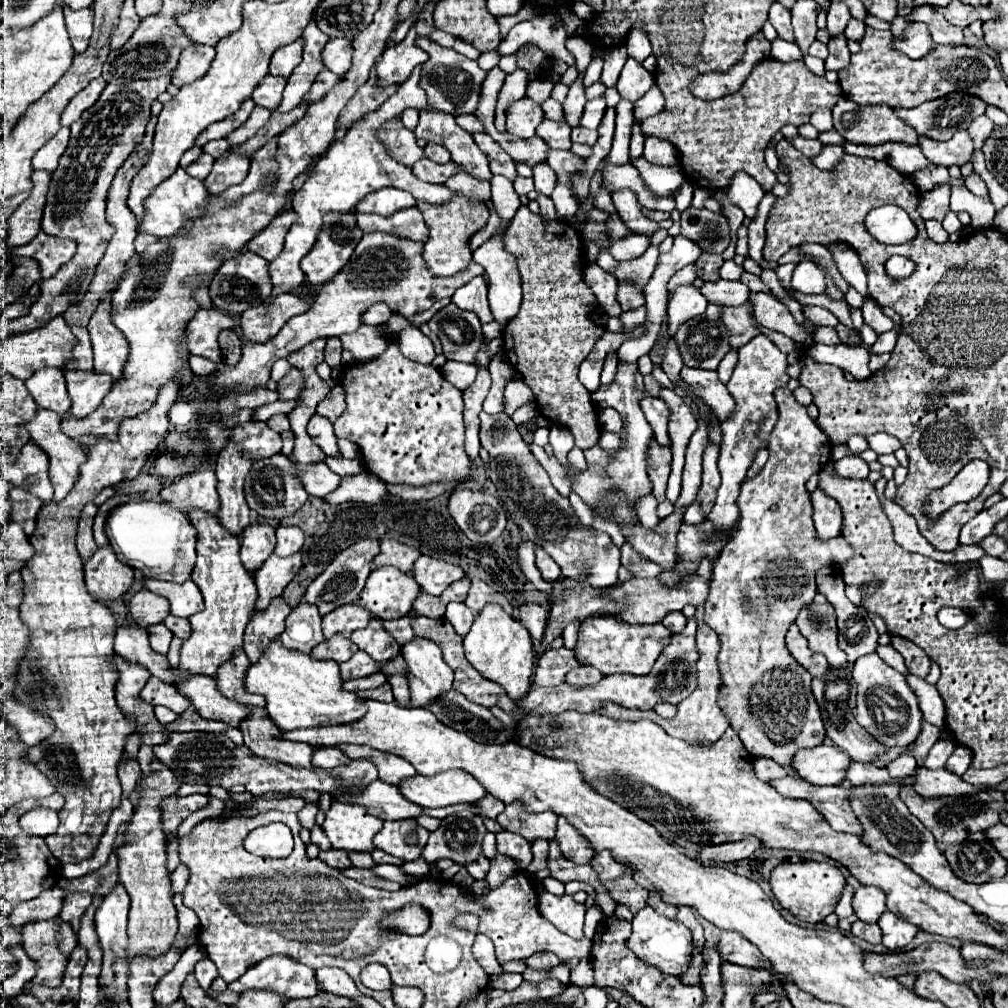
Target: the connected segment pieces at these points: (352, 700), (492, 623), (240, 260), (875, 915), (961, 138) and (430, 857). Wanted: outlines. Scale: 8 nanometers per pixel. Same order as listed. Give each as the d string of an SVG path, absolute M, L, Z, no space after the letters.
M279 640L271 642L271 646L259 658L259 662L249 666L245 676L245 688L247 692L265 696L267 714L283 732L309 726L351 724L367 714L367 698L361 698L357 692L343 690L339 664L331 660L319 662L311 656L303 656L301 652L283 650Z
M489 604L477 614L469 636L465 638L465 656L483 678L501 684L511 700L521 700L531 690L531 676L535 668L531 636L517 618L503 612L497 604Z
M243 250L237 256L233 256L231 260L225 260L209 284L213 306L217 306L233 316L239 316L247 308L267 300L271 296L271 288L273 286L271 286L271 278L267 272L267 262L249 250Z
M861 886L853 896L853 910L859 920L873 924L887 910L885 894L875 886Z
M965 130L955 132L955 136L947 142L937 142L927 136L919 136L917 146L921 148L923 156L927 156L927 160L943 166L963 166L965 162L971 160L973 154L973 142Z
M469 810L451 814L441 822L441 828L431 832L427 848L423 850L423 858L429 864L449 858L455 864L467 866L483 854L481 844L485 834L487 828L483 826L481 816Z

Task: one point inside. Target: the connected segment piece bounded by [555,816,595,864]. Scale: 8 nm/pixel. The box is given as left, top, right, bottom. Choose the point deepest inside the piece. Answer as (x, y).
(571, 844)

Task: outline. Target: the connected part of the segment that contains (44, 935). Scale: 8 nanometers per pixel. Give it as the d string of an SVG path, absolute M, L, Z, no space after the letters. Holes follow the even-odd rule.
M57 918L23 926L23 948L37 966L33 980L27 984L39 984L47 988L59 986L69 952L75 948L75 944L77 936L71 932L71 926ZM57 930L61 932L59 944L55 938Z

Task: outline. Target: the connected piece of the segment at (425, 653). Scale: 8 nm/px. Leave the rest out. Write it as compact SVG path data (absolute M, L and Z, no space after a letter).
M413 638L401 648L401 654L409 666L411 706L425 708L451 690L453 672L443 662L441 648L435 642Z

